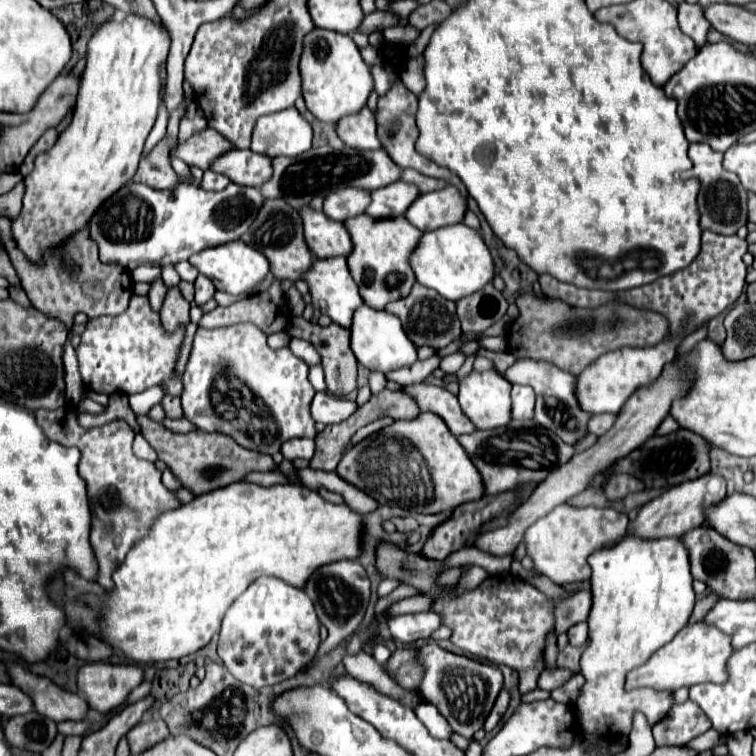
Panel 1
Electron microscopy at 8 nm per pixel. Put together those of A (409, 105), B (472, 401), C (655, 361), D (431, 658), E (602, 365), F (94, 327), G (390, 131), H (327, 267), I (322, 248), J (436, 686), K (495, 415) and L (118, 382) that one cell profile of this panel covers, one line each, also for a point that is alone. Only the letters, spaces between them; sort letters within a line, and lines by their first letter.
A G
B K
C E
D J
F L
H
I

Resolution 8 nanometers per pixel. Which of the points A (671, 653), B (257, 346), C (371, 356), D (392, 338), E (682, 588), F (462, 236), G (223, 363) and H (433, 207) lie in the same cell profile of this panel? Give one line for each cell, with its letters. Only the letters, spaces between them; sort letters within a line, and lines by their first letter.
A
B G
C D
E
F
H

